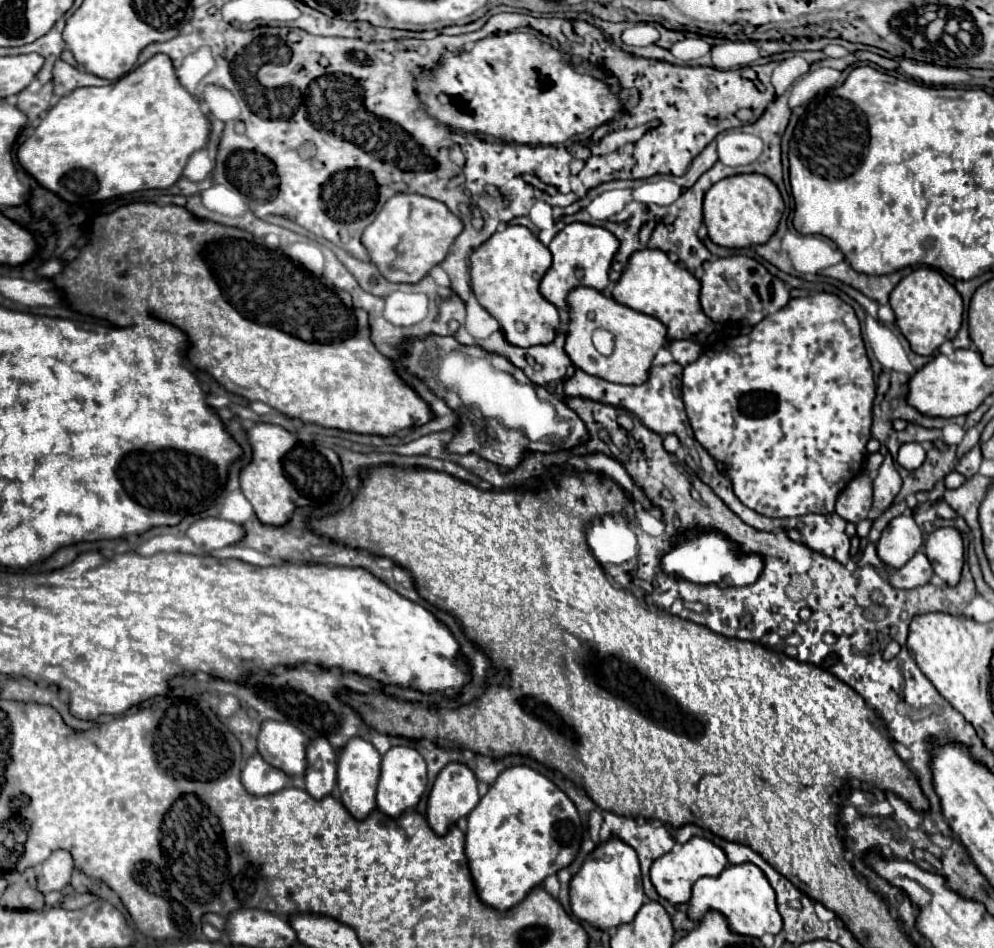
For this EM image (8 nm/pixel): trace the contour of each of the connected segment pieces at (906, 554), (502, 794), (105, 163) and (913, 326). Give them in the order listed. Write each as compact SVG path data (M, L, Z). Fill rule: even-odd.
M911 516L893 518L877 542L877 556L891 568L901 568L923 546L923 532Z
M529 766L505 768L467 816L465 854L481 900L497 910L519 904L533 886L569 866L583 836L575 804Z
M155 54L123 78L107 86L77 88L63 96L47 114L33 134L19 146L19 164L47 190L67 202L107 200L149 188L169 188L179 178L189 156L205 148L211 122L199 110L199 102L179 84L169 56Z
M915 268L891 292L891 308L901 334L911 344L911 350L921 356L931 356L945 340L953 340L963 318L963 300L959 292L935 268Z

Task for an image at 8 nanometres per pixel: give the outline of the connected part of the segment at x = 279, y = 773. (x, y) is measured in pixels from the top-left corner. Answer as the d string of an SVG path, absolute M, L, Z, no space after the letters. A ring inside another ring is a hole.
M253 754L241 770L241 782L251 794L259 796L283 790L289 784L289 776L283 770L267 764L259 754Z

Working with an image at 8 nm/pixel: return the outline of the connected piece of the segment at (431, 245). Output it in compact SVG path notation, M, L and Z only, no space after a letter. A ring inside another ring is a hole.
M395 194L393 198L389 198L385 202L385 206L381 208L381 212L375 216L375 220L365 228L363 236L361 236L361 244L367 248L367 254L371 256L371 262L379 268L379 272L391 280L391 282L419 282L423 276L427 276L427 272L437 266L449 252L449 246L453 244L453 240L461 234L463 230L463 222L439 200L421 196L421 194ZM387 260L393 262L393 266L387 268Z

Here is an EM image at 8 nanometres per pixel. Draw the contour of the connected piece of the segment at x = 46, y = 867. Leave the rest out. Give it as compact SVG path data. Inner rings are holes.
M55 850L37 872L37 888L47 894L51 890L63 890L73 874L73 858L67 850Z

